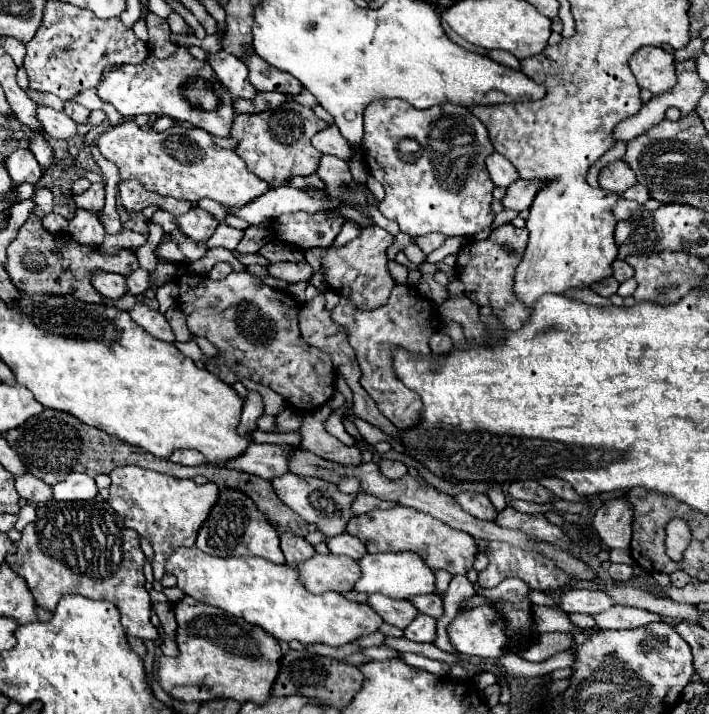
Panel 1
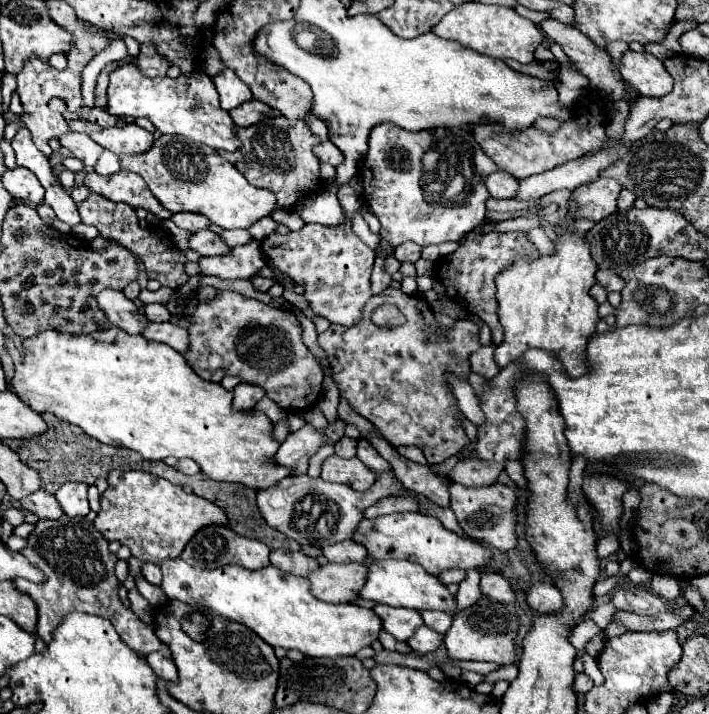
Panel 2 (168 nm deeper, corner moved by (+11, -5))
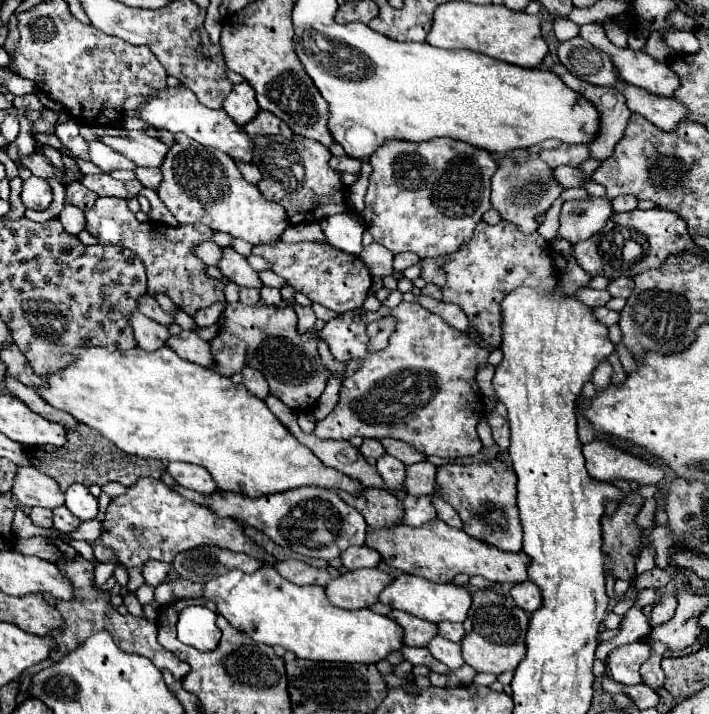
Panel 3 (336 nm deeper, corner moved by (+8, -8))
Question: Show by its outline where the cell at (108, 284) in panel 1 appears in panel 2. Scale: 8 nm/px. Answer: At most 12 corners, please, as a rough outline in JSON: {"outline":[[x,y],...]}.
{"outline":[[102,290],[98,304],[128,334],[148,326],[144,310],[118,290]]}

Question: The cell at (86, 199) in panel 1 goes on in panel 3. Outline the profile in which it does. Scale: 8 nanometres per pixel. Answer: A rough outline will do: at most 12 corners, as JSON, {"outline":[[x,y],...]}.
{"outline":[[99,197],[85,211],[101,245],[143,261],[149,295],[185,313],[223,301],[191,247],[203,223],[139,223],[127,201]]}

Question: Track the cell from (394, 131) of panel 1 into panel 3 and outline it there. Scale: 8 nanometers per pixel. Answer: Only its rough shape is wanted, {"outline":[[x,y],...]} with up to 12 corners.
{"outline":[[449,137],[389,139],[361,217],[393,253],[455,253],[497,163]]}

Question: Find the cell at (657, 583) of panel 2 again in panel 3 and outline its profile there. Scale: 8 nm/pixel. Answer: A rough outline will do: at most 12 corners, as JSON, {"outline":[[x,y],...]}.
{"outline":[[663,593],[651,611],[651,625],[661,625],[677,609],[675,597]]}

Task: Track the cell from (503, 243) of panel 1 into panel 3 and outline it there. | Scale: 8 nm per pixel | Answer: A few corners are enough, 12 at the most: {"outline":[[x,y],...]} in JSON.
{"outline":[[481,221],[421,277],[501,345],[503,297],[551,289],[551,245],[515,223]]}

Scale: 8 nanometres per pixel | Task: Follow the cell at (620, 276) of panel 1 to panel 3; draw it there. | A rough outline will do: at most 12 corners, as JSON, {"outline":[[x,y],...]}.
{"outline":[[617,277],[607,287],[611,297],[631,295],[633,279]]}

